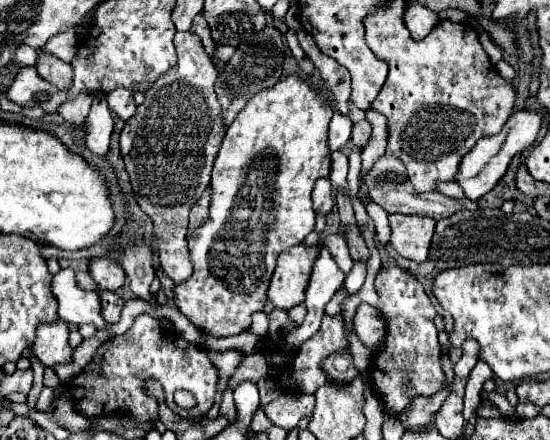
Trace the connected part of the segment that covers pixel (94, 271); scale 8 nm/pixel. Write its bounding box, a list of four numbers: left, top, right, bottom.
[88,258,126,290]

